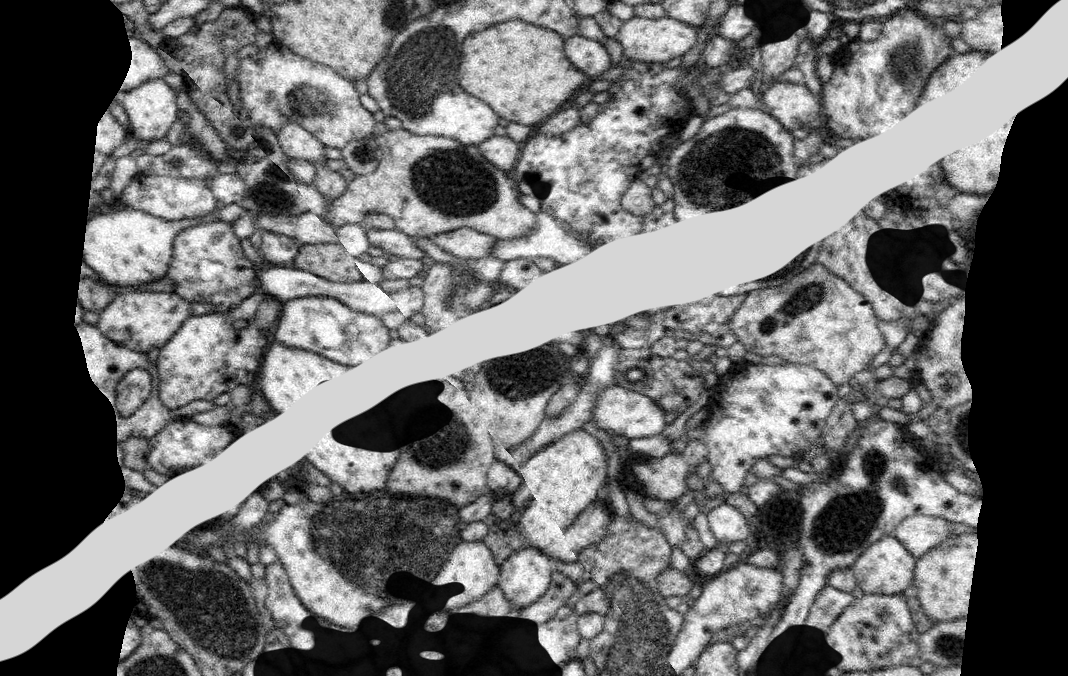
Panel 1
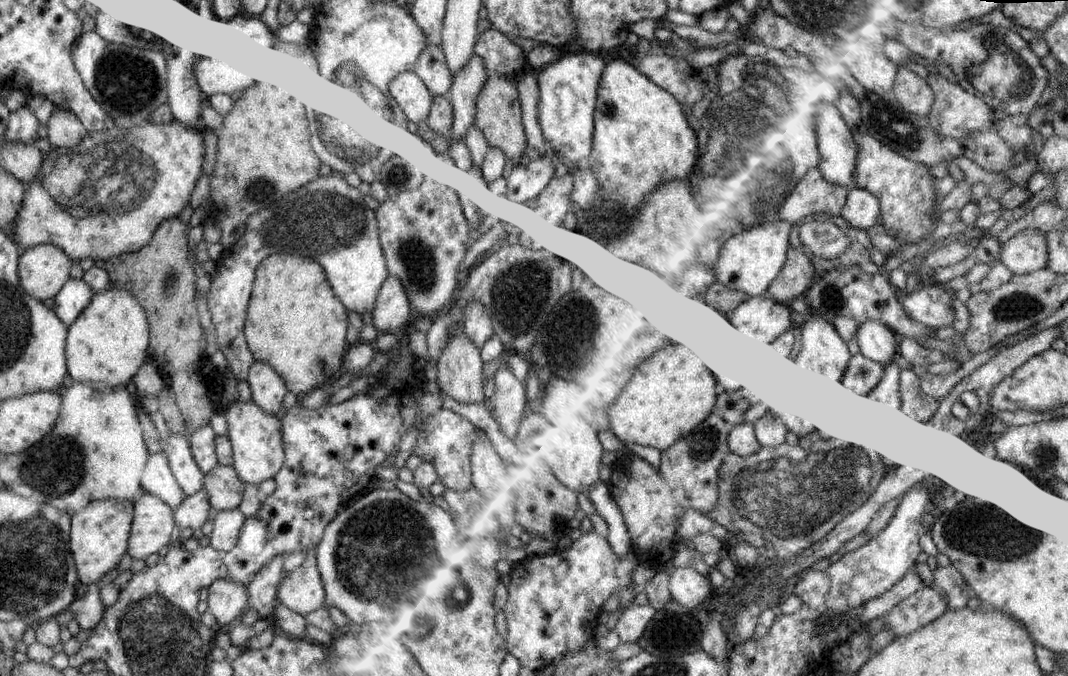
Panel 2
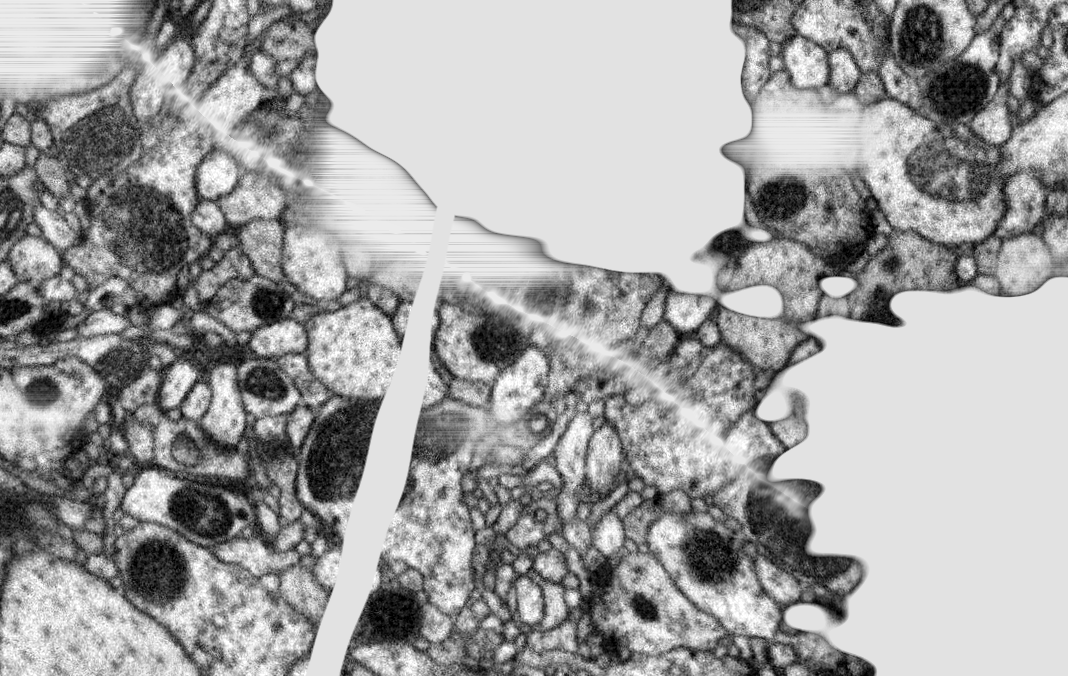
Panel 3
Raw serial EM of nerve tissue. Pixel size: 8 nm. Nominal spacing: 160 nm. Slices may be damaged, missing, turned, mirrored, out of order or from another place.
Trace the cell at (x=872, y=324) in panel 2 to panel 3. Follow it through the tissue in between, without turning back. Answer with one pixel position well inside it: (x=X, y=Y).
(x=180, y=377)

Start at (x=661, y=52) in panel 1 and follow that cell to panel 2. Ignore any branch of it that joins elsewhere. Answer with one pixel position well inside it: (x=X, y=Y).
(x=255, y=437)

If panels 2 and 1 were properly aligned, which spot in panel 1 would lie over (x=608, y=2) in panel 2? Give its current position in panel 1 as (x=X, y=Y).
(x=216, y=358)

